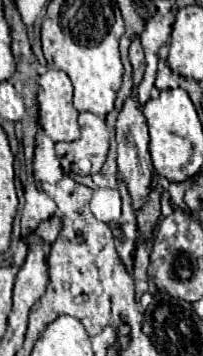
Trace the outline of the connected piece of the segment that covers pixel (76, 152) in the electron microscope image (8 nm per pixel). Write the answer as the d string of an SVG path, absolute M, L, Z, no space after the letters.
M91 112L79 114L81 138L75 142L57 142L55 152L65 172L97 174L109 150L109 130L105 118Z

